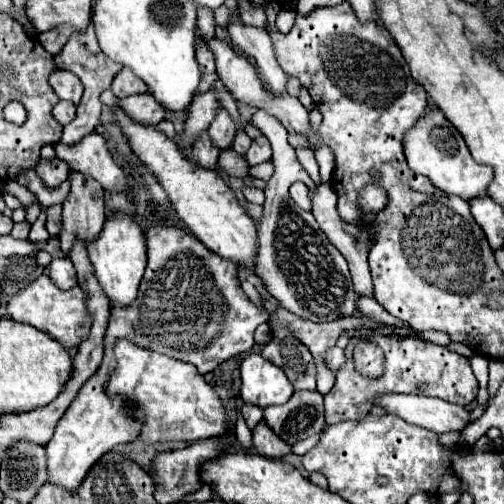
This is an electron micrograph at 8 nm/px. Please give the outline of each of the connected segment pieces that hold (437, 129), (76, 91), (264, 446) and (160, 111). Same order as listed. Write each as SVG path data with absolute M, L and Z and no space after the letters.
M431 107L425 111L423 117L417 119L417 123L405 133L403 137L403 149L405 149L405 159L409 167L431 179L435 187L449 195L459 195L463 199L473 199L477 195L487 193L487 185L493 179L493 171L489 165L479 165L473 161L461 133L447 121L441 109Z
M55 69L49 75L49 85L53 87L53 91L57 93L59 99L67 99L67 101L73 101L75 105L79 105L83 87L81 87L81 81L77 79L77 75L63 71L63 69Z
M261 421L255 429L253 429L253 445L255 449L263 455L263 457L271 457L271 459L281 459L287 453L291 453L291 447L277 437L269 425L265 421Z
M149 93L131 95L119 101L119 107L129 113L131 119L143 123L143 125L157 125L165 117L165 107Z

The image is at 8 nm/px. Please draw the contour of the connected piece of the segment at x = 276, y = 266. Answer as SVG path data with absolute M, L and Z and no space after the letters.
M255 111L249 119L253 127L257 127L273 147L273 165L275 173L265 185L265 205L263 217L257 225L257 265L255 275L267 287L267 293L277 299L277 303L303 319L315 323L335 321L339 317L353 315L355 311L355 291L349 275L349 267L345 257L329 243L327 235L319 231L317 221L311 213L303 211L289 197L289 187L297 179L309 177L301 163L297 161L295 149L287 143L287 131L277 121L271 119L265 111Z

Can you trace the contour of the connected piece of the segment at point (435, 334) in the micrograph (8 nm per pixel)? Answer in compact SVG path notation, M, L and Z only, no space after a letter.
M425 331L425 333L417 333L419 337L423 337L425 341L433 341L433 343L439 343L439 345L449 345L451 343L451 337L443 331Z

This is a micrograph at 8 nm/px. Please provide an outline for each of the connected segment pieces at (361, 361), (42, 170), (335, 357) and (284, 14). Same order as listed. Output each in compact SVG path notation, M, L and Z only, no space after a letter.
M359 341L353 351L353 363L359 375L367 379L379 379L385 373L385 355L373 341Z
M57 157L51 161L39 159L39 163L35 165L35 171L43 179L43 183L49 187L57 187L69 177L69 165Z
M339 347L329 349L329 353L327 353L327 363L329 363L329 367L331 367L333 371L339 371L339 367L345 363L345 353L343 353L343 349L339 349Z
M281 9L276 18L276 27L283 33L287 34L294 24L296 13L286 9Z

